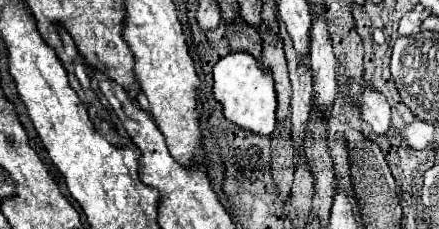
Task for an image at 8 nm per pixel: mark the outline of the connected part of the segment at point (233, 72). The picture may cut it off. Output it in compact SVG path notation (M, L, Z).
M230 52L214 66L214 100L222 104L224 118L252 134L272 134L276 128L276 92L270 72L262 70L254 56Z

